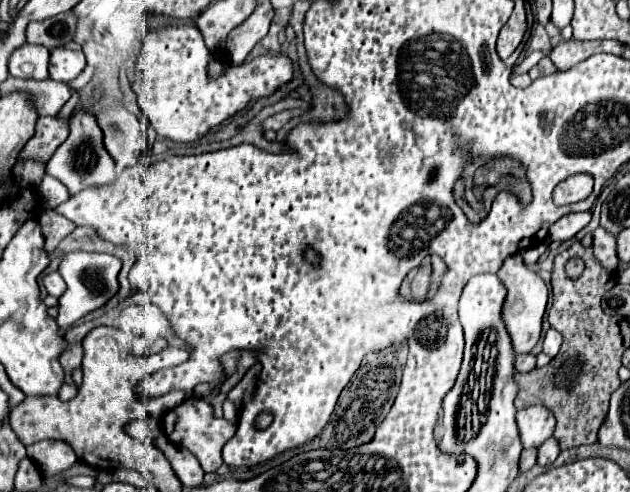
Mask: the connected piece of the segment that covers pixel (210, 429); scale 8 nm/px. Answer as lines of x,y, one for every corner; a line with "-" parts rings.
191,397
185,403
181,403
179,407
175,407
173,411
169,411
163,419
163,427
165,427
167,439
173,441
175,445
189,449
199,459
205,473
213,473
223,465
221,449
237,430
235,423
227,423
224,418
217,419
213,415
213,405
209,401
205,401
203,397

